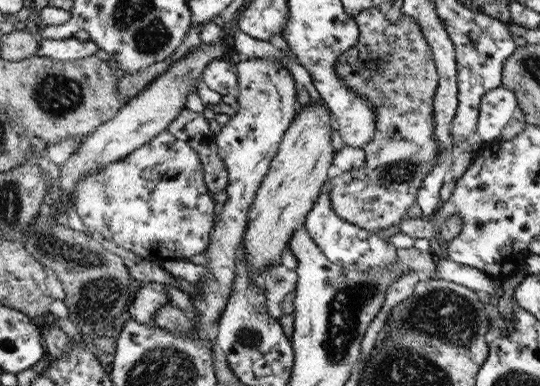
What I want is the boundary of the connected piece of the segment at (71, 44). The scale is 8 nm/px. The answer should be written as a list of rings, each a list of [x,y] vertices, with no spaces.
[[[76,37],[69,39],[38,38],[38,41],[40,41],[38,54],[56,59],[56,61],[73,61],[94,55],[100,50],[94,41],[82,41]]]

